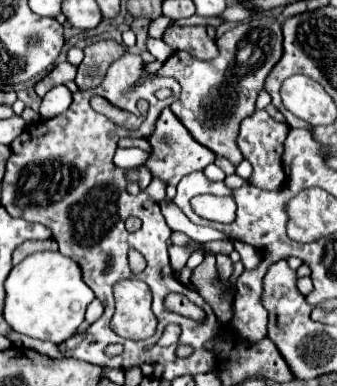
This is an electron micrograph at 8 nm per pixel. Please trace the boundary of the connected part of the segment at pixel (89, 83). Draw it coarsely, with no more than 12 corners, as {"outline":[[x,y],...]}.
{"outline":[[101,40],[84,49],[76,85],[96,89],[108,67],[125,53],[123,44]]}

